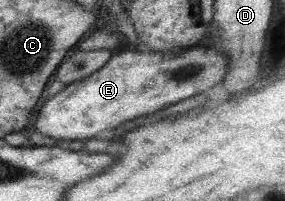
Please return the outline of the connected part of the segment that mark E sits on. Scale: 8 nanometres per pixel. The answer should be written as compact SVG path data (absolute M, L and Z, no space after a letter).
M195 46L181 51L114 52L100 69L65 85L40 107L32 127L34 132L56 141L90 139L112 132L124 121L174 105L204 92L221 81L227 57L218 46Z

